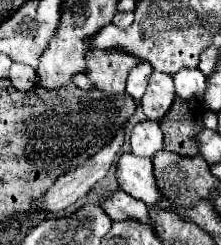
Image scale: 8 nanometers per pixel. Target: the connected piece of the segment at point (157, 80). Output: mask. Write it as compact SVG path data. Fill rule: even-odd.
M153 70L151 78L149 78L147 92L141 98L145 116L149 120L161 120L161 116L165 116L165 112L169 110L173 100L175 100L173 78L169 74L161 74L161 72Z

